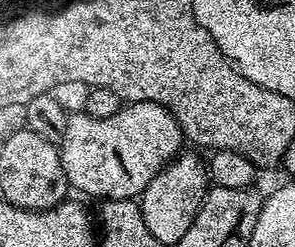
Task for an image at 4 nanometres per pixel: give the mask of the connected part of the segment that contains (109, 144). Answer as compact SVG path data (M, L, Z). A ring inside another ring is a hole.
M127 103L113 117L89 117L86 113L68 114L65 125L65 137L58 144L60 159L67 174L70 186L83 195L92 195L98 201L108 199L134 199L138 200L143 190L157 177L166 163L170 163L176 155L180 154L179 147L185 143L185 136L179 123L159 103Z

